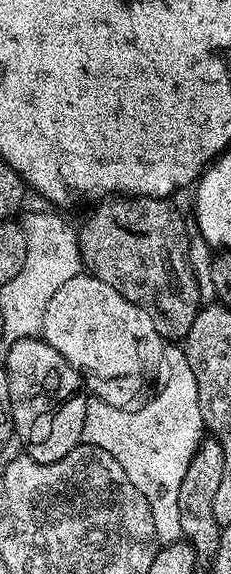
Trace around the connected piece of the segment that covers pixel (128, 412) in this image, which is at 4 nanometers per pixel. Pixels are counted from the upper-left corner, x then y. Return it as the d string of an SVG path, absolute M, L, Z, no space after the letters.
M171 343L163 350L162 364L167 369L167 378L159 389L159 394L144 407L140 413L134 413L134 408L122 408L109 406L96 399L88 400L85 407L85 427L83 428L83 441L88 445L99 445L117 463L121 463L125 475L129 475L129 483L145 495L149 507L153 511L153 527L155 539L159 545L168 545L180 540L183 533L180 524L180 508L177 507L178 488L185 478L185 471L189 467L190 460L198 449L205 435L203 416L201 415L201 403L197 399L197 379L193 379L193 367L189 367L189 359L183 354L178 344Z

